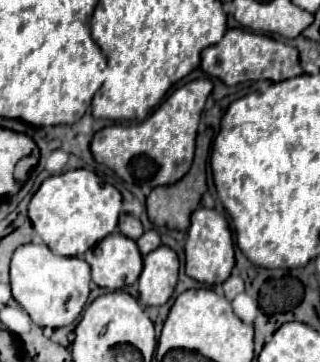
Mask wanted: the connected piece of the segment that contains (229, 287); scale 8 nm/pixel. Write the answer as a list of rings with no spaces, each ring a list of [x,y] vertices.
[[[230,276],[226,282],[224,282],[224,294],[228,300],[234,300],[236,294],[244,292],[244,282],[240,280],[240,276]]]

